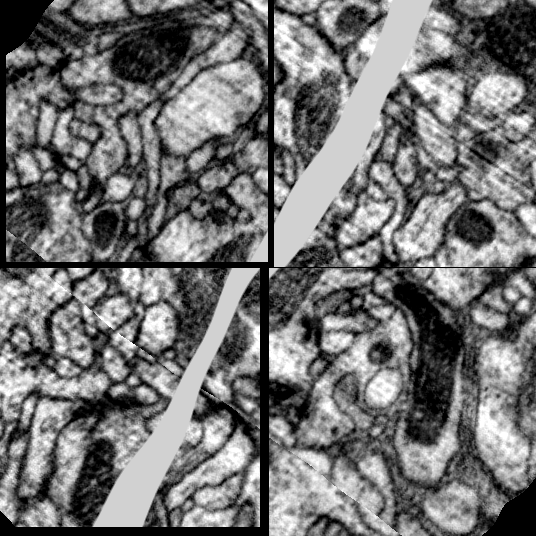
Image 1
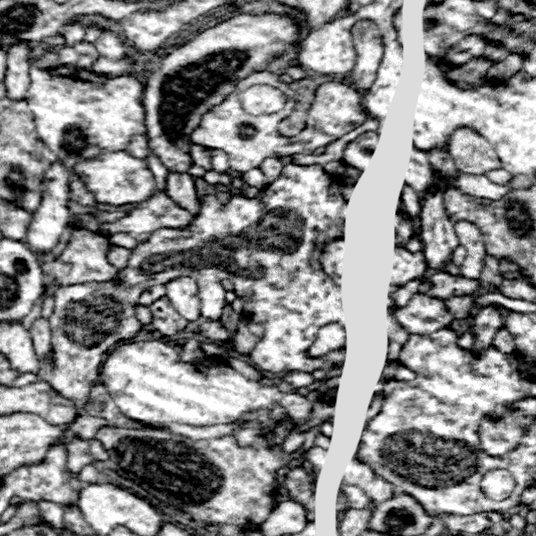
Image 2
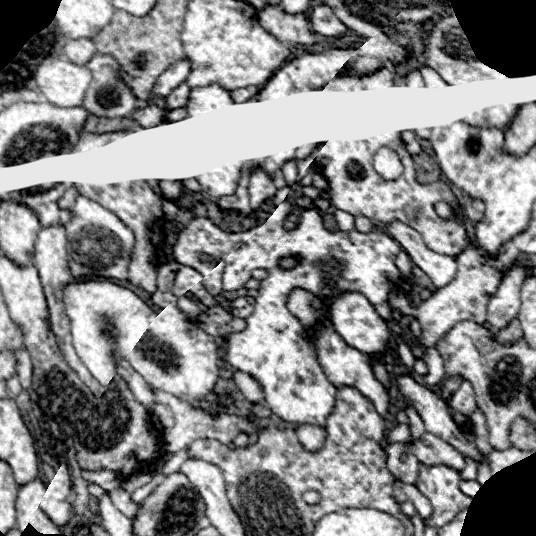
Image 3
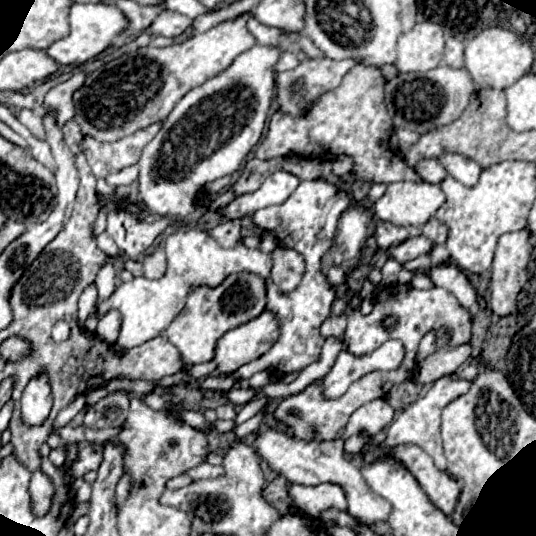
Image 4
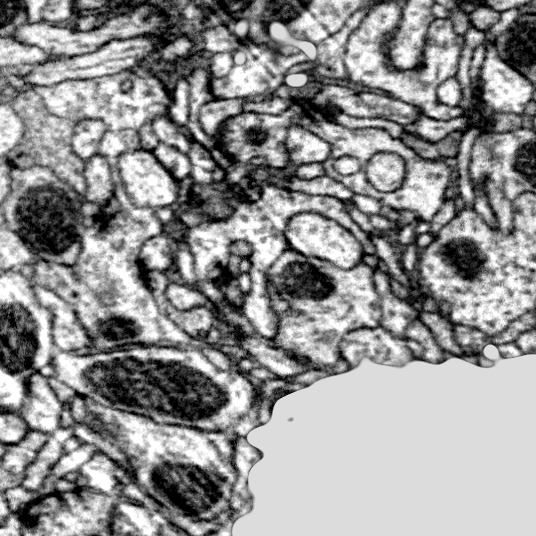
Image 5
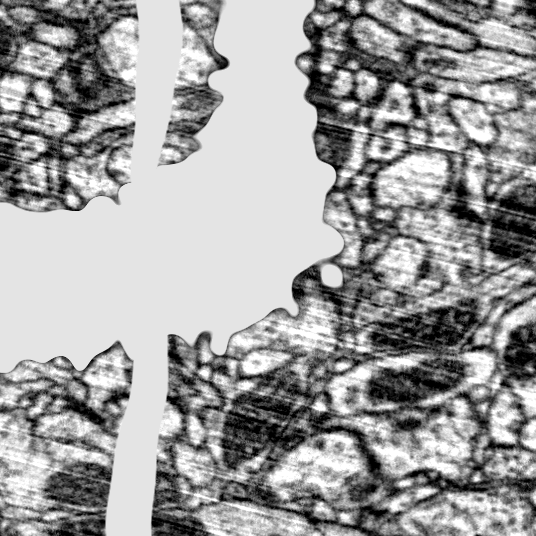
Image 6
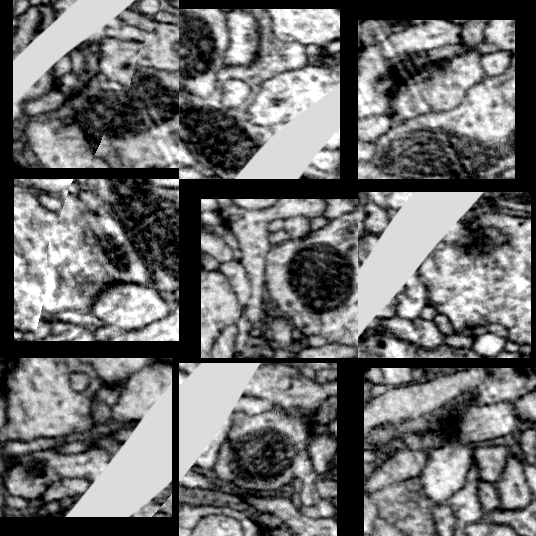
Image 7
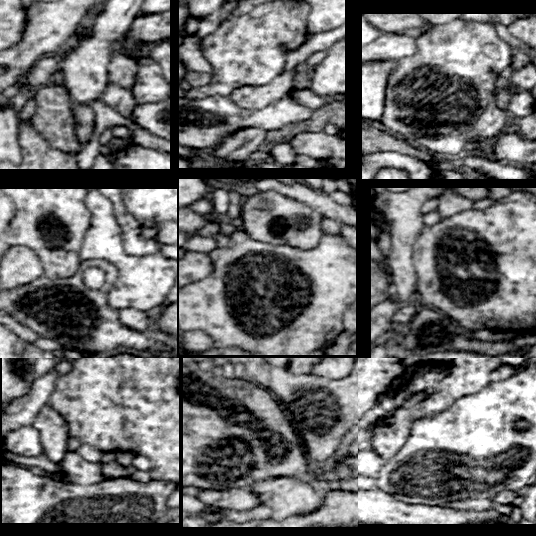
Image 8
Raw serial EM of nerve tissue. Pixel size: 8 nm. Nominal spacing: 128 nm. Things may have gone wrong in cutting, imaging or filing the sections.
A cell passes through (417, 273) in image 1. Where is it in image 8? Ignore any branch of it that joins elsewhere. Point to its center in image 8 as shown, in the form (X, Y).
(122, 100)

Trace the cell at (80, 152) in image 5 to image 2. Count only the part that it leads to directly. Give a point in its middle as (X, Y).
(48, 222)

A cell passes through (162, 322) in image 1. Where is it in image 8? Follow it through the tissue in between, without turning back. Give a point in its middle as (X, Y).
(275, 221)

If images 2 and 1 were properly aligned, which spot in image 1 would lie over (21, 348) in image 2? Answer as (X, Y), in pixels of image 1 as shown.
(349, 30)

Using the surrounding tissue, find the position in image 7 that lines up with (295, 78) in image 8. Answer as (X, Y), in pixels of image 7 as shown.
(95, 419)

